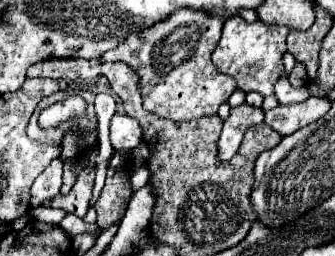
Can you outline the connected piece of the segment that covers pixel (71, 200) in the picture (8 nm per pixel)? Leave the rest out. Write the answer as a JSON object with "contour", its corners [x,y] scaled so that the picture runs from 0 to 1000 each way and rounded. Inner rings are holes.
{"contour":[[[257,652],[239,668],[215,746],[197,770],[161,770],[161,777],[137,777],[125,801],[131,809],[179,809],[185,816],[209,816],[215,832],[227,832],[233,848],[251,848],[251,832],[269,809],[269,777],[275,777],[275,730],[281,730],[281,660]]]}

